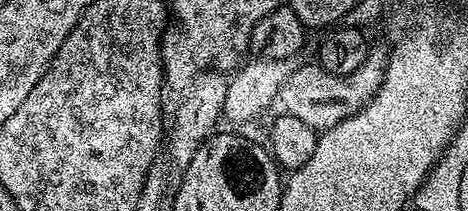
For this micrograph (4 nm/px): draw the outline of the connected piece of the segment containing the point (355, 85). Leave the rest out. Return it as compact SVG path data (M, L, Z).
M372 46L368 50L367 60L361 65L361 69L355 69L348 75L329 73L315 61L304 62L281 86L277 100L278 106L286 114L305 121L305 125L309 125L316 133L327 131L333 125L353 117L353 113L360 111L374 97L387 72L388 54L386 46Z

